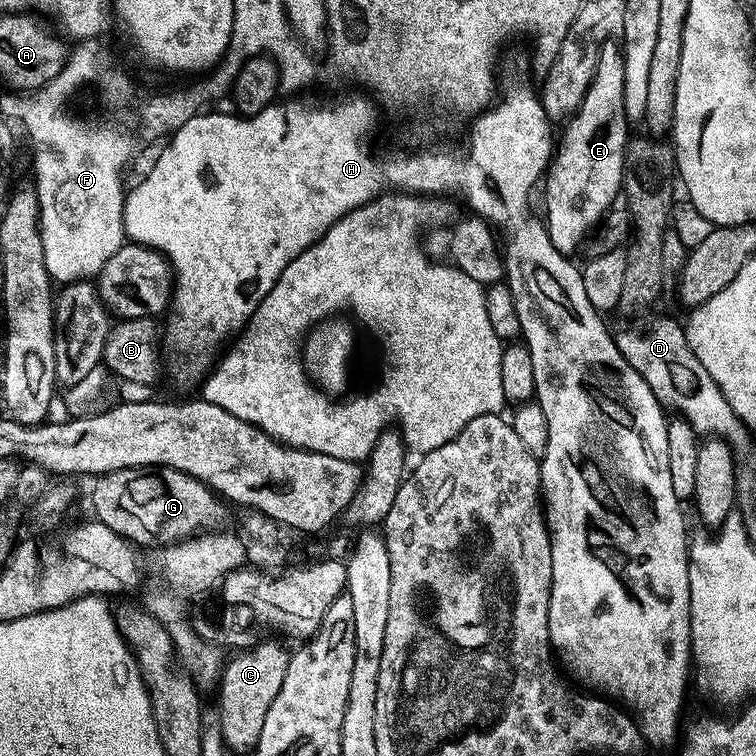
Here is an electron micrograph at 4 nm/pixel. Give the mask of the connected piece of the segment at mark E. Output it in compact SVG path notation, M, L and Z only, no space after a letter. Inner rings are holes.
M606 42L600 47L600 57L598 58L598 67L596 67L596 73L594 78L590 82L590 86L586 90L586 96L584 101L581 102L580 107L567 117L566 123L563 125L564 137L559 137L558 143L554 148L554 155L549 163L546 175L542 180L542 188L544 184L544 204L548 207L548 216L546 215L546 227L550 238L558 242L558 247L561 252L565 254L572 254L572 251L579 246L584 240L584 235L591 230L592 227L599 225L605 212L610 207L617 203L618 197L621 195L624 186L624 173L626 171L624 166L624 153L628 150L628 141L630 139L630 133L628 133L628 127L630 127L630 121L628 115L624 113L624 83L626 82L626 74L624 73L624 54L621 45L616 42Z

